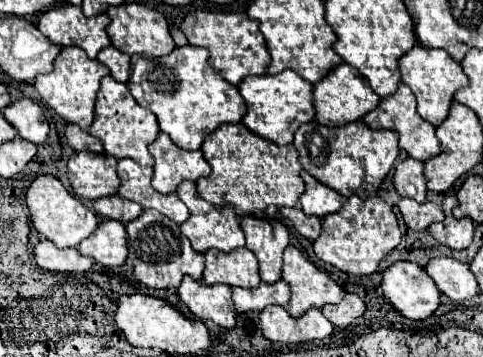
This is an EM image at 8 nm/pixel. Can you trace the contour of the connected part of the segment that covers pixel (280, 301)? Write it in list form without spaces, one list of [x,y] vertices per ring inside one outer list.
[[[283,280],[275,284],[261,282],[257,288],[233,288],[233,302],[237,312],[251,312],[251,310],[261,312],[265,306],[271,304],[287,306],[289,294],[291,290]]]

